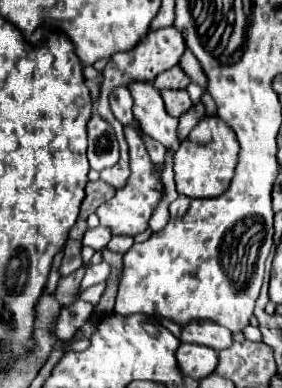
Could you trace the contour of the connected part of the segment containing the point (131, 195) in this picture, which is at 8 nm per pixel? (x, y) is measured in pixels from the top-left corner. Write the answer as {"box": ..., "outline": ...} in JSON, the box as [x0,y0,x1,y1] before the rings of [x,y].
{"box":[97,124,163,236],"outline":[[[133,124],[125,126],[125,138],[127,138],[127,144],[129,144],[129,154],[131,154],[131,178],[129,178],[125,188],[117,190],[115,196],[109,202],[105,202],[97,208],[97,216],[99,216],[103,226],[111,228],[113,234],[135,236],[135,234],[139,234],[147,228],[147,222],[149,222],[155,206],[161,200],[163,184],[161,184],[161,174],[157,174],[153,170],[153,162],[147,154],[145,142],[143,142],[137,126],[133,126]]]}

